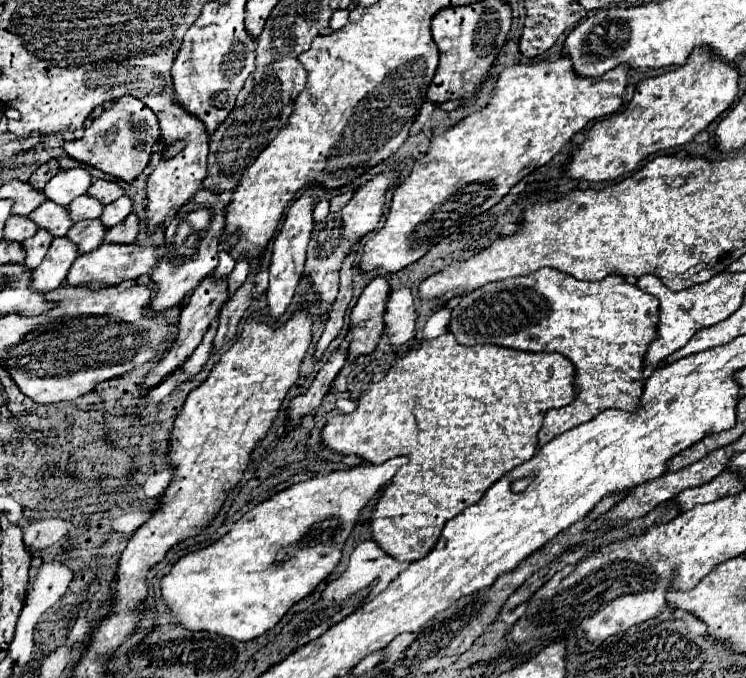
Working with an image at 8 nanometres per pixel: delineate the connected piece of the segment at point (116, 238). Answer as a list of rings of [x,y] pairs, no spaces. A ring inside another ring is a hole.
[[[130,214],[126,220],[116,224],[116,228],[108,228],[102,242],[104,244],[132,244],[138,230],[140,230],[140,222],[138,222],[136,214]]]

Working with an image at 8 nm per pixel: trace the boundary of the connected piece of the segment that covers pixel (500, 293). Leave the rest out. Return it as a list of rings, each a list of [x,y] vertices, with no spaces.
[[[542,268],[524,278],[508,278],[500,282],[486,284],[468,296],[460,298],[458,306],[452,312],[450,332],[456,336],[458,344],[496,344],[514,350],[532,350],[532,352],[560,352],[576,366],[576,388],[578,396],[570,406],[550,410],[544,418],[544,426],[538,434],[538,444],[544,446],[552,438],[570,428],[576,428],[602,410],[618,408],[636,412],[640,408],[640,396],[644,392],[644,354],[648,352],[650,342],[658,338],[658,298],[642,292],[638,286],[624,282],[624,278],[610,274],[600,282],[582,282],[564,272]]]

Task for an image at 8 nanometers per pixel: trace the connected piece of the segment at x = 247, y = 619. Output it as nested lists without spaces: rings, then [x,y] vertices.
[[[400,456],[380,466],[360,464],[350,470],[314,476],[306,482],[292,484],[288,490],[282,490],[270,500],[254,506],[232,526],[224,538],[208,548],[186,554],[172,566],[172,572],[162,578],[162,594],[172,610],[172,616],[188,630],[220,632],[222,636],[232,636],[242,642],[254,640],[272,630],[296,602],[310,596],[316,586],[332,574],[342,560],[344,544],[358,524],[362,508],[382,486],[392,480],[392,476],[404,464],[408,464],[408,458]]]

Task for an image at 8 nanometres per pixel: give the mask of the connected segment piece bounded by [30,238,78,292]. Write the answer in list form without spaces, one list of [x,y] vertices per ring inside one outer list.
[[[68,238],[54,240],[42,264],[32,270],[30,288],[34,292],[50,292],[62,286],[76,256],[78,256],[78,248]]]

